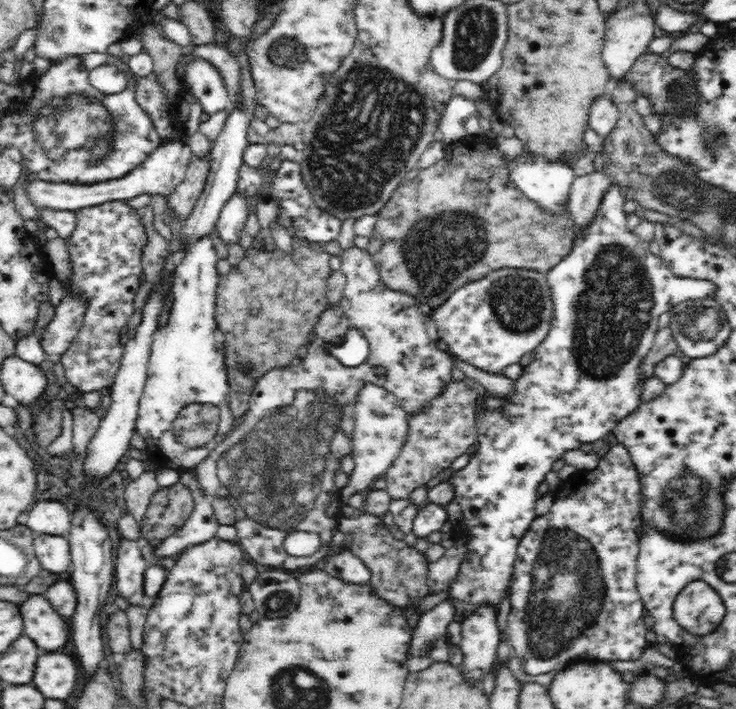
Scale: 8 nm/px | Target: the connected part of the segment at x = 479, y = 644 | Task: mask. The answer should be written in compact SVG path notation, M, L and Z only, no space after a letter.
M478 606L476 612L472 612L461 622L461 633L458 646L462 651L463 661L459 669L465 680L476 684L496 662L501 633L496 625L493 606Z

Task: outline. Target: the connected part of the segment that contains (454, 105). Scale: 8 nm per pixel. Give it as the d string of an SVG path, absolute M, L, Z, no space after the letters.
M461 93L451 97L441 116L439 129L443 134L442 142L447 145L454 144L467 136L466 121L477 114L490 119L494 115L494 110L487 100L480 103Z

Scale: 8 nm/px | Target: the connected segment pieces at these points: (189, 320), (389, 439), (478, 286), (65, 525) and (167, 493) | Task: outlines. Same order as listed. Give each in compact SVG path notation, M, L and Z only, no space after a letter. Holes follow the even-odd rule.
M211 235L200 237L193 243L184 246L184 257L182 262L173 272L173 286L171 293L172 308L170 308L168 322L158 328L153 334L151 342L151 353L147 366L147 381L139 402L139 413L135 422L135 431L144 437L145 452L150 455L148 462L156 468L172 468L174 470L187 470L195 468L206 456L200 456L200 452L188 452L188 448L198 448L210 442L218 434L228 434L234 422L231 409L228 408L229 384L226 372L226 355L224 350L224 335L218 329L218 324L214 319L216 307L216 291L219 282L219 274L216 271L216 261L219 256L212 244ZM210 404L216 404L222 412L222 426L219 426L218 416L214 413L214 408Z
M373 384L362 386L354 404L354 434L352 434L352 461L354 470L348 475L346 484L340 489L341 500L348 504L354 493L365 493L372 481L382 476L396 456L402 452L402 446L408 438L408 414L398 404L396 395L389 390Z
M526 269L491 272L480 282L462 286L450 295L431 318L441 341L456 361L467 362L485 372L502 375L504 368L538 348L546 338L555 307L547 273Z
M42 500L28 512L30 534L48 534L65 537L72 526L71 514L65 504L54 500Z
M178 482L169 487L161 487L152 496L147 512L141 521L143 542L149 542L152 545L152 549L155 549L162 540L166 540L168 536L174 536L182 528L194 511L194 508L195 501L186 485Z

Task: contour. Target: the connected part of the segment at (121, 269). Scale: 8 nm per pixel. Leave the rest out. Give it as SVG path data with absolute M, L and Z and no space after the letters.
M124 200L87 206L74 213L76 229L66 238L72 261L72 276L63 288L66 294L86 295L88 307L84 324L62 354L61 362L67 382L85 393L110 389L120 370L124 354L120 330L127 326L133 314L134 298L141 285L145 230L143 224L139 224L135 209Z

